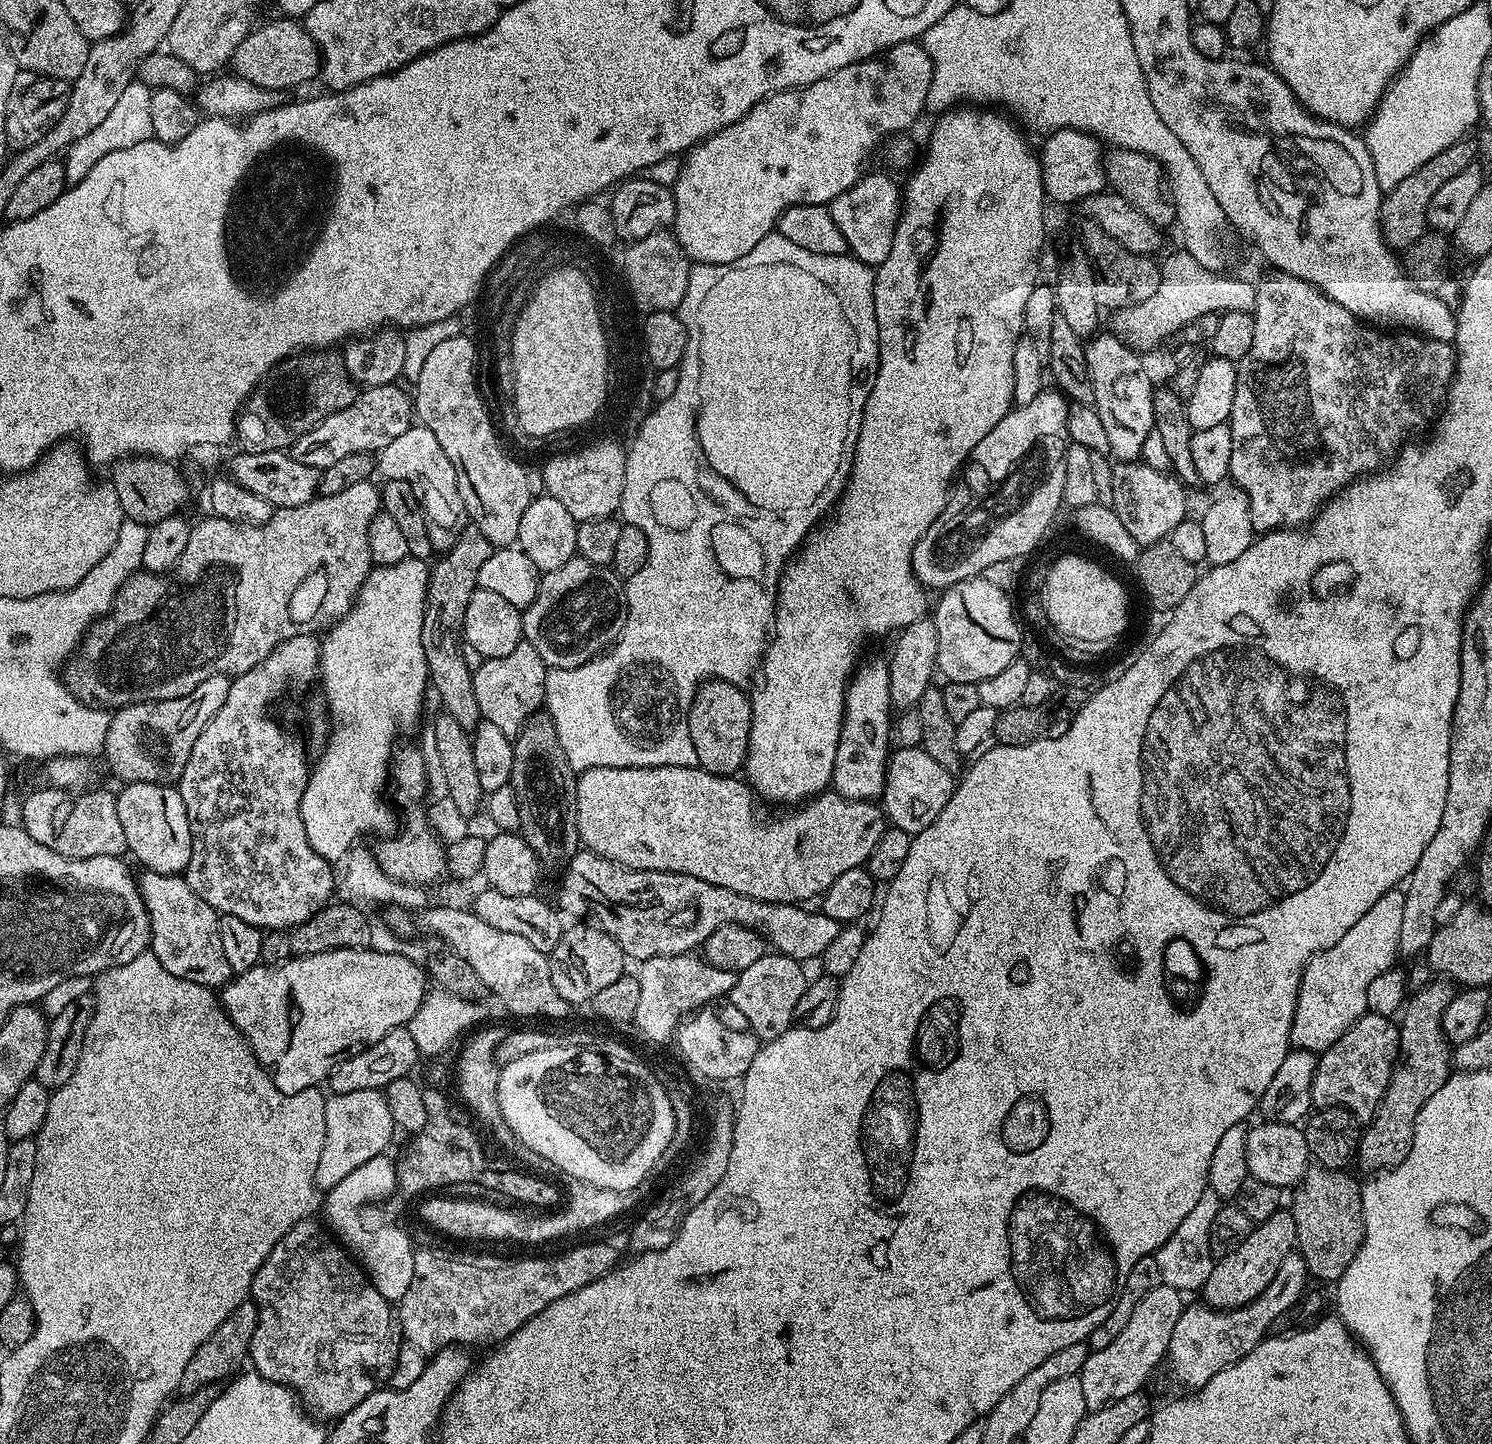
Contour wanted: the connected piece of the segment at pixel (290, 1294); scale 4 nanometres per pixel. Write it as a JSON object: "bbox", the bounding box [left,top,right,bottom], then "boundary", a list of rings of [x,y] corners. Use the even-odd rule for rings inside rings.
{"bbox":[247,1218,394,1422],"boundary":[[[309,1218],[295,1224],[295,1226],[281,1238],[278,1242],[278,1246],[274,1246],[274,1250],[270,1250],[266,1262],[262,1262],[262,1266],[254,1274],[250,1300],[251,1303],[255,1304],[260,1320],[256,1323],[254,1338],[248,1347],[247,1359],[250,1361],[254,1371],[256,1371],[260,1377],[266,1378],[269,1384],[281,1384],[282,1386],[291,1388],[292,1391],[296,1393],[301,1405],[303,1405],[313,1417],[319,1418],[321,1421],[328,1420],[327,1422],[335,1422],[339,1420],[341,1416],[345,1416],[350,1410],[354,1410],[354,1406],[358,1406],[358,1402],[365,1400],[377,1387],[376,1376],[372,1371],[375,1370],[376,1363],[380,1360],[380,1343],[387,1338],[388,1331],[390,1331],[391,1328],[393,1331],[394,1308],[389,1300],[382,1298],[382,1294],[378,1294],[378,1290],[372,1285],[371,1280],[364,1275],[363,1267],[329,1235],[325,1225],[321,1223],[319,1219],[317,1220],[318,1221],[316,1221],[316,1218]]]}

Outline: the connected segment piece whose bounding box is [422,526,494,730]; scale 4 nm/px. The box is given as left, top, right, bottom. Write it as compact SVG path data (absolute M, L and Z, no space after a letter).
M465 526L454 546L439 557L440 561L437 559L431 565L428 573L428 597L422 618L422 646L426 650L428 679L444 703L443 711L469 730L475 729L480 723L481 715L477 699L474 698L473 672L466 668L463 657L462 633L466 605L470 602L470 594L474 594L478 586L478 570L482 568L482 562L490 558L493 550L486 534L479 532L475 526Z

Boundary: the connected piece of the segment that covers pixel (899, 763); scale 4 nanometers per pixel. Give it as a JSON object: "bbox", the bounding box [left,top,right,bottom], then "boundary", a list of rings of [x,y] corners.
{"bbox":[882,747,954,834],"boundary":[[[897,747],[889,755],[882,807],[887,823],[909,834],[926,830],[942,814],[946,802],[950,802],[954,787],[953,773],[947,772],[924,749]]]}

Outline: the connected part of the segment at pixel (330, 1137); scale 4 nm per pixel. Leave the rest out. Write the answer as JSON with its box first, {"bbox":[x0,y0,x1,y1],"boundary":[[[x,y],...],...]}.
{"bbox":[317,1090,394,1190],"boundary":[[[354,1090],[354,1094],[329,1095],[324,1102],[326,1110],[326,1142],[322,1146],[322,1158],[318,1158],[317,1189],[327,1190],[338,1186],[346,1174],[358,1170],[358,1166],[370,1162],[370,1158],[383,1156],[389,1150],[394,1125],[390,1118],[390,1106],[383,1091]]]}

